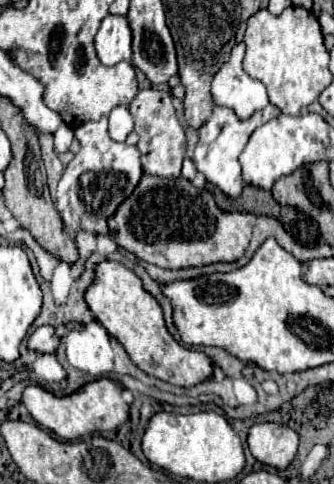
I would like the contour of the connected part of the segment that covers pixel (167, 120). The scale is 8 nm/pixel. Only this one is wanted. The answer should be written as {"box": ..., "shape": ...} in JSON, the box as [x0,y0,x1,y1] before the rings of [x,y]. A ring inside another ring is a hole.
{"box":[129,89,185,177],"shape":[[[141,89],[135,99],[129,105],[131,115],[135,117],[135,131],[139,133],[137,149],[141,153],[143,169],[151,175],[159,177],[179,177],[181,175],[181,163],[185,157],[185,133],[183,127],[175,115],[175,107],[171,103],[171,93],[161,89]]]}

